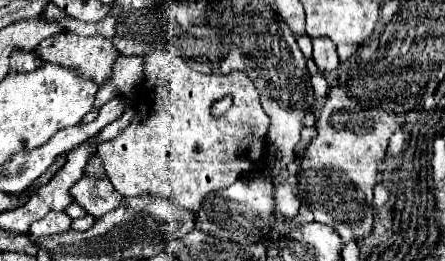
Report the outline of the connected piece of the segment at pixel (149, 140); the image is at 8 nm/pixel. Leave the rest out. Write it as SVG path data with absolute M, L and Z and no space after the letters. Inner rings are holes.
M163 50L145 56L145 82L147 88L155 94L151 106L141 106L129 128L125 128L113 140L101 142L97 146L95 156L91 156L91 160L87 160L83 168L83 176L107 176L115 190L123 196L151 194L175 200L177 204L183 204L183 208L187 210L197 210L207 192L225 188L241 174L255 170L253 156L265 156L265 136L269 118L261 108L257 88L245 72L207 76L189 68L175 52ZM223 96L231 96L231 110L227 110L227 114L221 118L213 118L209 114L211 102L221 100Z

